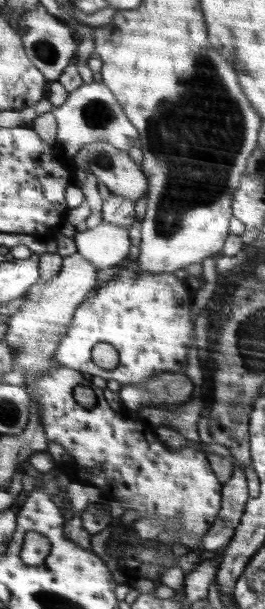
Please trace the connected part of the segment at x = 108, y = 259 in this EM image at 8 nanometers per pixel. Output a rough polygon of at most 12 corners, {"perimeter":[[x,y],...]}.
{"perimeter":[[99,224],[74,238],[97,269],[130,253],[129,228]]}

